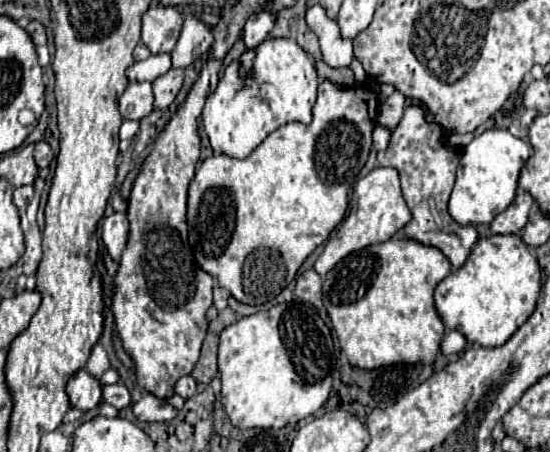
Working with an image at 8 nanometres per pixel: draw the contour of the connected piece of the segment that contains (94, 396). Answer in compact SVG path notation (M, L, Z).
M78 370L66 384L66 394L70 404L82 412L96 408L102 400L102 386L100 382L86 370Z

